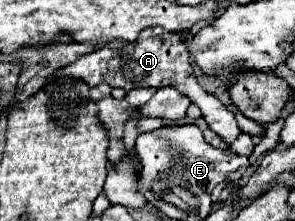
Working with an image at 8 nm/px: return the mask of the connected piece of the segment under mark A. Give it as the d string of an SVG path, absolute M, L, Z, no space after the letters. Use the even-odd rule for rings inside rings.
M148 27L146 31L138 35L134 43L124 43L124 41L106 43L104 47L96 49L94 53L84 55L76 59L74 63L62 67L60 75L82 79L84 83L88 83L88 87L94 87L104 81L110 87L122 87L124 91L130 91L136 87L156 87L158 89L166 85L174 85L178 91L182 91L182 95L186 95L192 103L196 103L202 109L202 117L206 119L208 127L214 133L218 133L228 145L234 143L236 137L240 135L240 129L236 125L232 111L198 85L192 63L190 63L190 53L186 45L182 43L182 35L170 33L164 27Z

